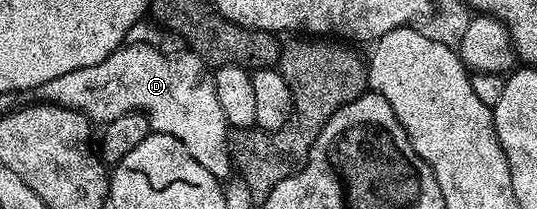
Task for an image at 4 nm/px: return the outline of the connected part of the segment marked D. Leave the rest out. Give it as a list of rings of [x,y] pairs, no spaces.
[[[130,41],[104,57],[100,65],[88,65],[88,69],[72,69],[72,73],[64,73],[53,81],[44,81],[44,85],[36,88],[36,95],[41,102],[54,103],[58,107],[80,112],[94,125],[105,125],[116,121],[116,117],[124,117],[124,113],[141,111],[150,123],[151,132],[176,137],[176,141],[180,141],[184,149],[188,149],[188,153],[192,153],[192,157],[196,157],[196,161],[200,161],[200,165],[204,165],[204,169],[212,173],[212,177],[220,181],[229,180],[232,162],[227,139],[228,124],[224,109],[220,109],[220,101],[216,101],[211,68],[203,63],[199,55],[185,54],[171,57],[157,46],[149,47],[146,43]]]

